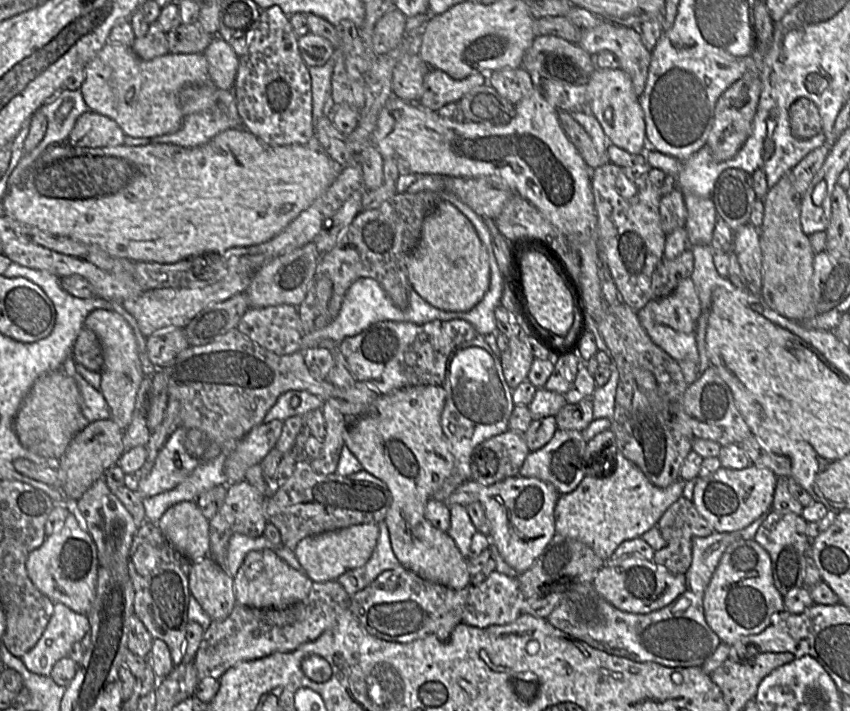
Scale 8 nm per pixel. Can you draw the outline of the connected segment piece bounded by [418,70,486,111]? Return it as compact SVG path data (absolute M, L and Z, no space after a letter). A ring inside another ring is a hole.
M430 70L423 82L423 94L418 101L422 106L438 111L452 102L458 102L466 93L486 84L480 74L472 74L462 80L455 80L440 70Z

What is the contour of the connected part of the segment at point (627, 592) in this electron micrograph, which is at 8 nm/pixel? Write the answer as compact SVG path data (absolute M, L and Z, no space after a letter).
M624 555L613 565L604 565L595 576L594 589L615 608L634 614L648 614L678 599L686 589L686 577L673 574L641 555Z

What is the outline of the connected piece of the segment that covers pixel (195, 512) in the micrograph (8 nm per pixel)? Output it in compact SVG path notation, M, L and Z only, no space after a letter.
M195 501L171 506L160 518L158 526L170 545L192 563L209 556L209 520Z

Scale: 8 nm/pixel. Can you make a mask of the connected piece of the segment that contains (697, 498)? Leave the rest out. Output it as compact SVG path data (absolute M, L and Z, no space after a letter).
M752 464L741 470L720 467L710 476L696 479L692 503L714 532L739 531L772 510L776 484L777 476L767 468Z

